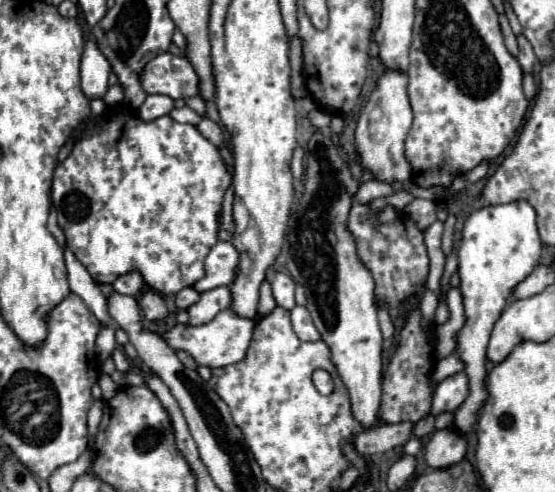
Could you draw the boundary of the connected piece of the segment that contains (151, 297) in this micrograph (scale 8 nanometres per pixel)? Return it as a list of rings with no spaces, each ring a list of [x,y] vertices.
[[[144,290],[144,292],[140,294],[138,306],[140,306],[142,316],[148,318],[148,320],[164,320],[164,318],[168,316],[168,310],[166,310],[164,300],[162,300],[160,294],[154,292],[154,290]]]

